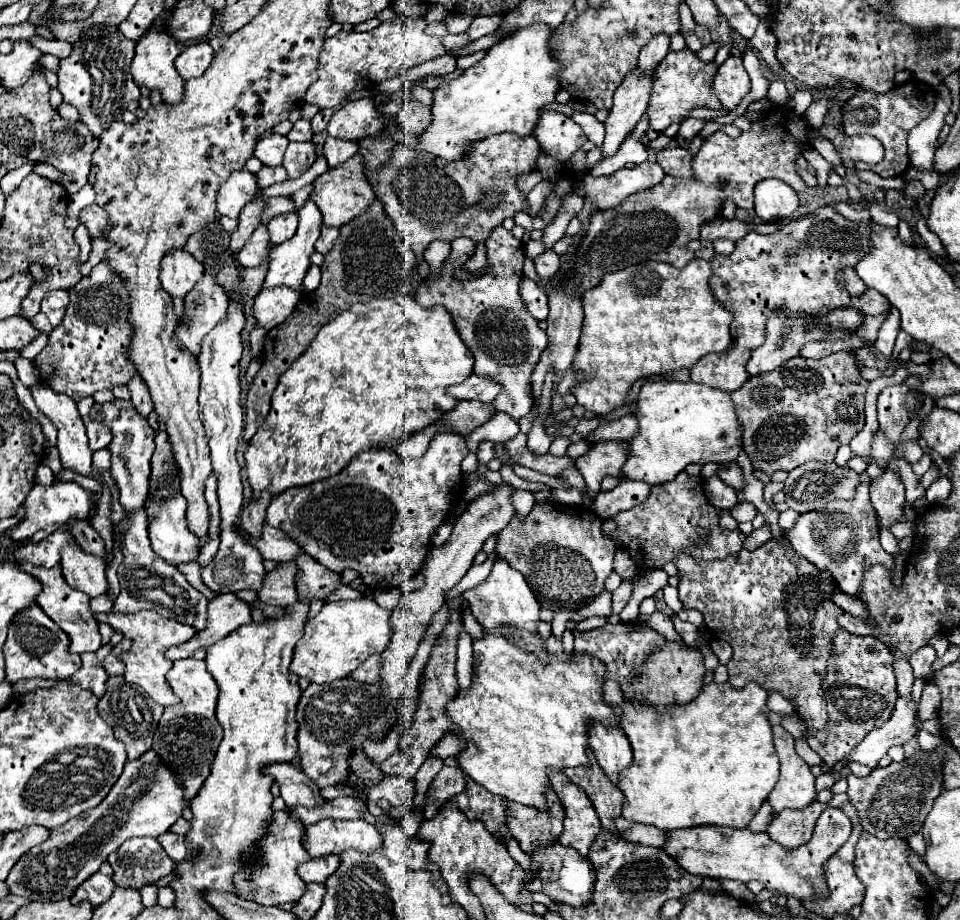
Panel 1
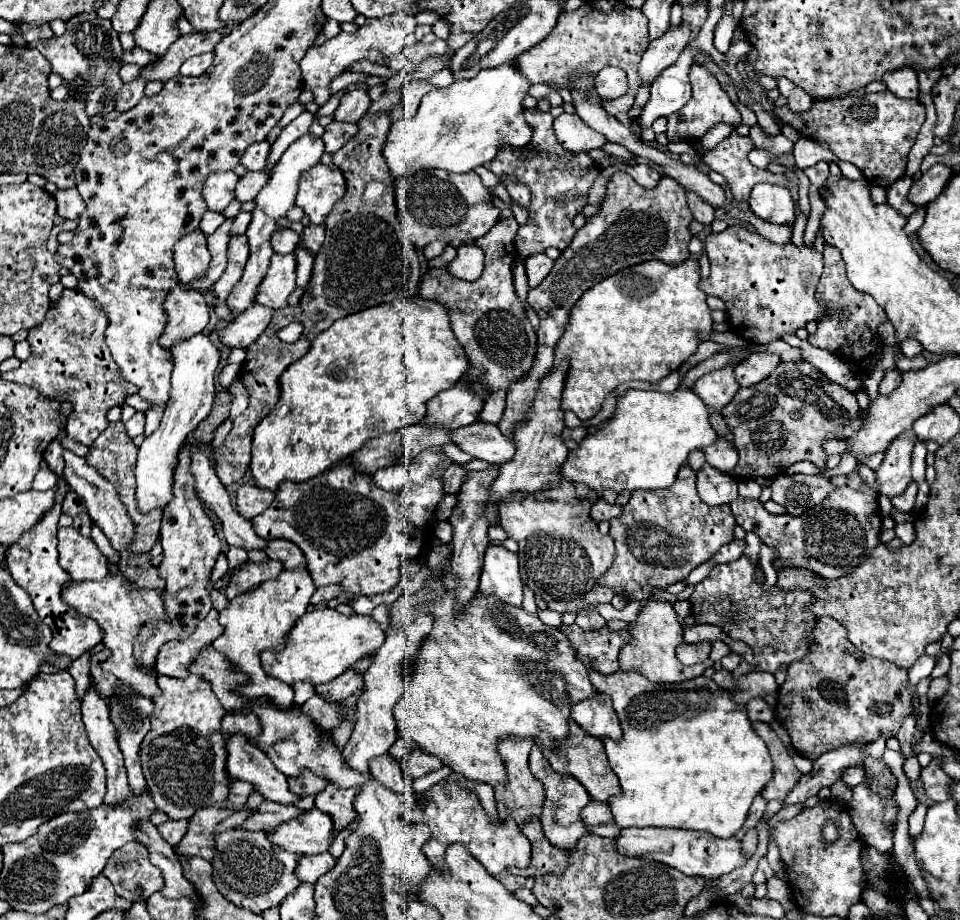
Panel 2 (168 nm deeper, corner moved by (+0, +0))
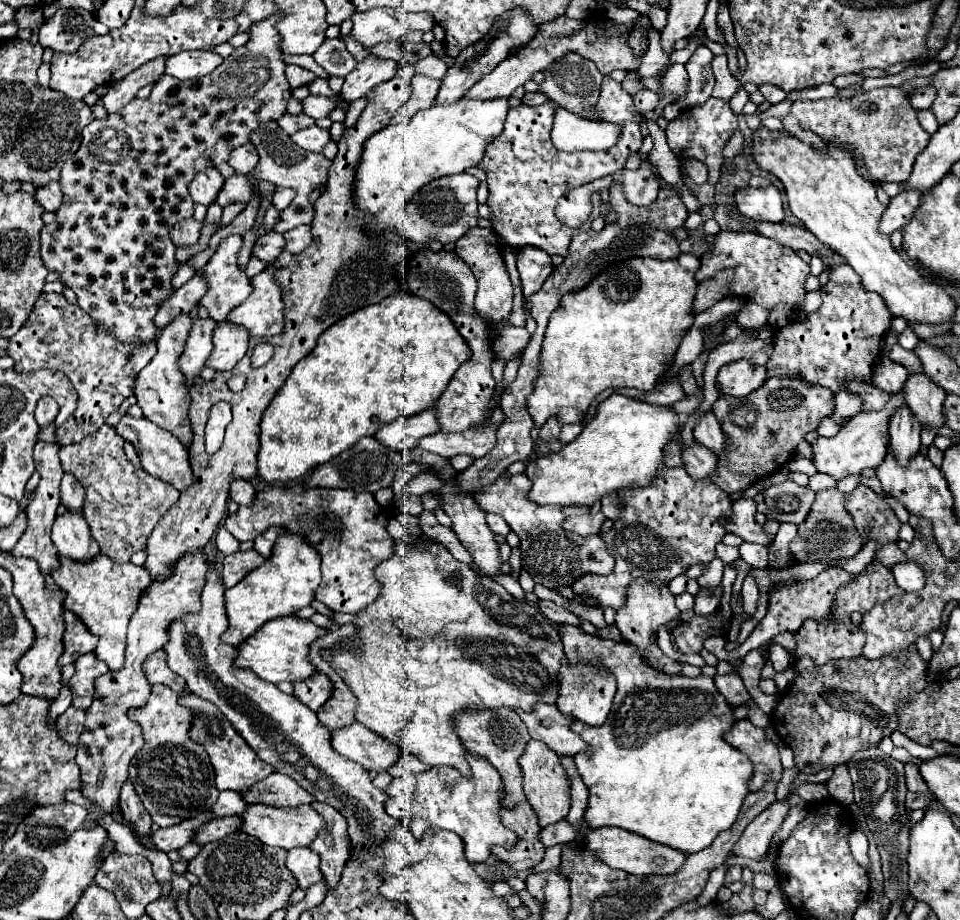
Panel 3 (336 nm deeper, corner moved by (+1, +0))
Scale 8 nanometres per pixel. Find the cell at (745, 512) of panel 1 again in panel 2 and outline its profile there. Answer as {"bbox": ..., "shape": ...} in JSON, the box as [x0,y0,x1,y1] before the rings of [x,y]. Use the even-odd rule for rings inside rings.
{"bbox":[731,481,881,579],"shape":[[[861,481],[861,489],[839,487],[827,495],[819,507],[793,517],[793,515],[771,515],[763,509],[763,503],[757,499],[735,499],[731,503],[733,517],[737,525],[745,531],[755,531],[763,543],[779,551],[779,561],[791,567],[811,569],[813,573],[825,579],[839,579],[849,575],[871,551],[879,545],[881,533],[881,511],[877,501],[877,491]]]}

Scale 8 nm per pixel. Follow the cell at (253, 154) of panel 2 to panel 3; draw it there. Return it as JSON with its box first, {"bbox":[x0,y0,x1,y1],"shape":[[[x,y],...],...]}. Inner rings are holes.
{"bbox":[228,143,258,175],"shape":[[[246,143],[238,149],[234,149],[230,153],[230,159],[228,159],[228,165],[234,169],[234,173],[238,175],[246,175],[250,173],[258,163],[258,153],[254,151],[254,145],[252,143]]]}

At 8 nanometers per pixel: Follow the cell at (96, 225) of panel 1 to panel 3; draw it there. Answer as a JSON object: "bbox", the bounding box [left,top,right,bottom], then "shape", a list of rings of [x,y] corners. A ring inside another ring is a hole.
{"bbox":[34,181,62,211],"shape":[[[58,181],[54,183],[46,183],[46,187],[38,187],[34,193],[34,199],[38,199],[38,203],[44,207],[44,211],[56,211],[62,203],[62,191]]]}

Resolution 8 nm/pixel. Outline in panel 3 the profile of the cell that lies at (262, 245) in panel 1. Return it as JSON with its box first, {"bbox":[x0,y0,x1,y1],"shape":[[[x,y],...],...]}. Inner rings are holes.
{"bbox":[202,255,250,321],"shape":[[[214,255],[212,269],[208,269],[206,263],[202,275],[206,275],[208,283],[202,305],[216,321],[224,321],[226,315],[250,295],[250,279],[246,273],[226,273],[226,255]]]}

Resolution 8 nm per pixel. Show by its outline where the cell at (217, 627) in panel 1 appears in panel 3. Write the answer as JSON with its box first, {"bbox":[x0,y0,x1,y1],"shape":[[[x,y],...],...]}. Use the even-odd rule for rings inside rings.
{"bbox":[144,649,186,693],"shape":[[[162,649],[148,657],[148,661],[144,663],[144,671],[146,671],[146,679],[150,679],[150,685],[160,683],[160,685],[170,687],[176,693],[186,689],[186,681],[182,677],[174,677],[174,673],[168,669],[166,653]]]}

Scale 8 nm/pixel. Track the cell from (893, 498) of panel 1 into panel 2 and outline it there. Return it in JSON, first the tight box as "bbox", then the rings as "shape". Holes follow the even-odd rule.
{"bbox":[875,429,915,499],"shape":[[[911,429],[903,431],[903,435],[899,435],[889,445],[881,467],[875,471],[877,483],[879,483],[879,493],[889,499],[903,495],[907,485],[911,483],[913,439],[915,439],[915,433]]]}

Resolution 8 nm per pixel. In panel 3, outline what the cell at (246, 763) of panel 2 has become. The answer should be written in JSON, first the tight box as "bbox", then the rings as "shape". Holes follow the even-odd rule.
{"bbox":[180,693,274,791],"shape":[[[188,693],[180,697],[180,703],[192,711],[192,727],[190,727],[190,739],[196,743],[202,743],[206,747],[210,765],[214,767],[214,783],[218,791],[246,791],[250,785],[266,779],[270,773],[274,773],[274,767],[264,763],[256,757],[256,753],[248,747],[248,743],[238,735],[238,731],[230,725],[230,721],[214,707],[210,701]]]}

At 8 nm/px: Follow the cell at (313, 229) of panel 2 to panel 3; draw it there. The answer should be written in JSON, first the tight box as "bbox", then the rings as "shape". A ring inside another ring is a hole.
{"bbox":[284,225,312,255],"shape":[[[308,225],[294,227],[294,229],[290,229],[290,231],[284,233],[284,239],[286,239],[286,247],[284,247],[284,251],[296,255],[296,253],[304,251],[304,249],[310,245],[310,241],[312,241],[310,227],[308,227]]]}

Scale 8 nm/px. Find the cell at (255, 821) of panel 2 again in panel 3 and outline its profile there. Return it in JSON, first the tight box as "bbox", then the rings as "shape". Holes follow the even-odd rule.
{"bbox":[194,815,242,845],"shape":[[[236,815],[214,819],[214,821],[204,823],[202,827],[198,827],[198,833],[194,835],[194,843],[206,845],[206,843],[212,843],[212,841],[218,841],[218,839],[238,831],[240,825],[242,825],[242,821]]]}

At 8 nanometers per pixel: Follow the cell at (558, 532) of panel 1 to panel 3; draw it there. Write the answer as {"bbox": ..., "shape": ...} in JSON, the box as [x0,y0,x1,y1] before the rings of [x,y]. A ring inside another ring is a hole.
{"bbox":[476,473,614,589],"shape":[[[502,473],[494,483],[482,487],[476,493],[476,503],[486,513],[500,515],[510,525],[510,529],[520,537],[522,567],[528,569],[534,583],[554,589],[558,585],[572,585],[576,579],[580,579],[586,573],[608,575],[614,569],[614,559],[608,555],[602,537],[600,535],[580,537],[564,531],[562,507],[530,503],[528,499],[530,487],[532,487],[532,481],[524,473],[518,473],[518,475]]]}

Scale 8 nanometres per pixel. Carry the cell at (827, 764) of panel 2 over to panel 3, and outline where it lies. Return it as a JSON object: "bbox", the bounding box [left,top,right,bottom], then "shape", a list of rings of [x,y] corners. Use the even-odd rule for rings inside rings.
{"bbox":[732,801,788,861],"shape":[[[786,801],[772,803],[764,813],[760,813],[742,833],[738,843],[732,847],[732,853],[740,857],[750,857],[760,861],[766,855],[766,849],[772,841],[772,835],[782,825],[782,819],[788,813]]]}

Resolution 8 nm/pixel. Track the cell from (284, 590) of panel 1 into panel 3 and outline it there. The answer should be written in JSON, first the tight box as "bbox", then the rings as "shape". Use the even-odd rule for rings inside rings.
{"bbox":[222,549,264,589],"shape":[[[250,549],[250,551],[236,551],[232,555],[226,555],[222,563],[224,563],[222,579],[224,579],[224,585],[230,589],[238,581],[242,581],[244,575],[248,575],[252,569],[262,565],[264,557],[258,555],[254,549]]]}

